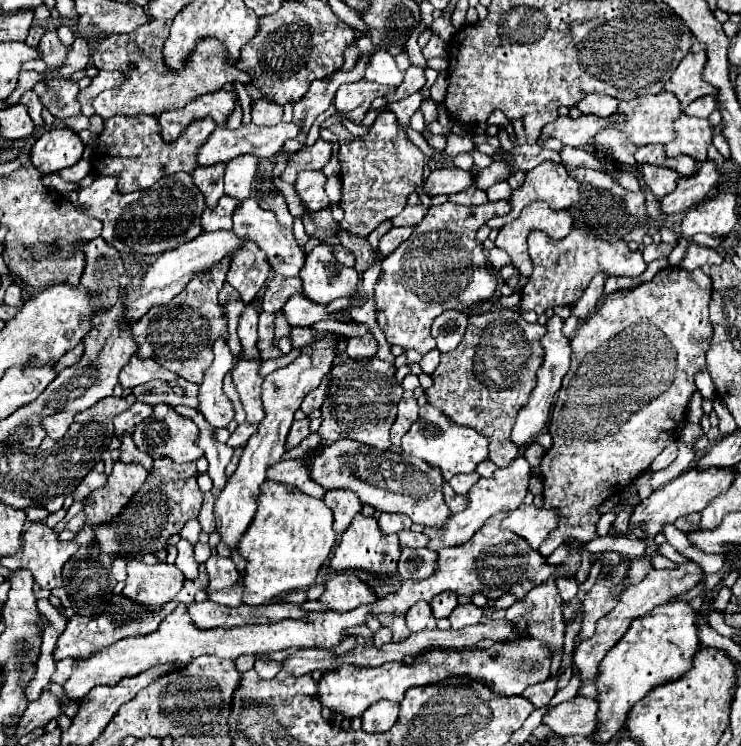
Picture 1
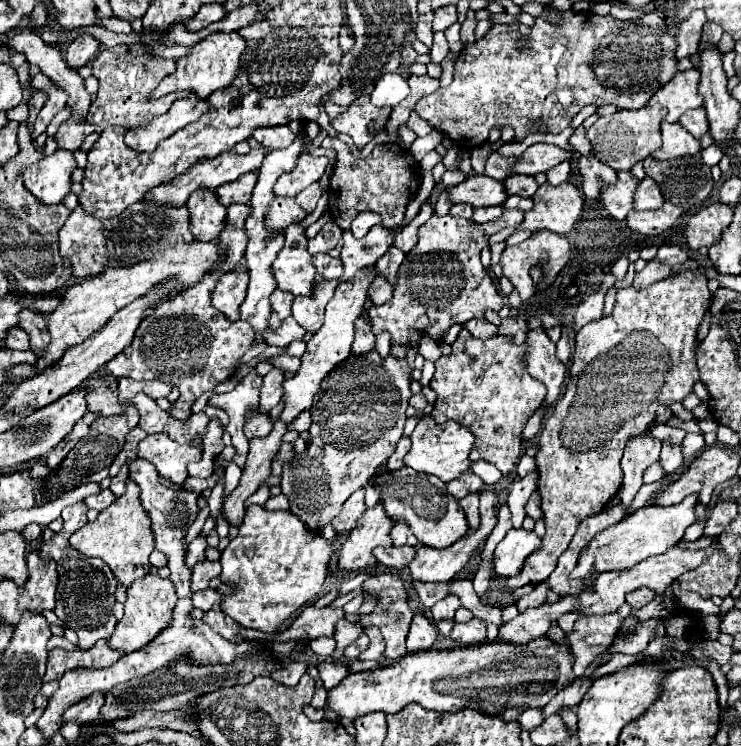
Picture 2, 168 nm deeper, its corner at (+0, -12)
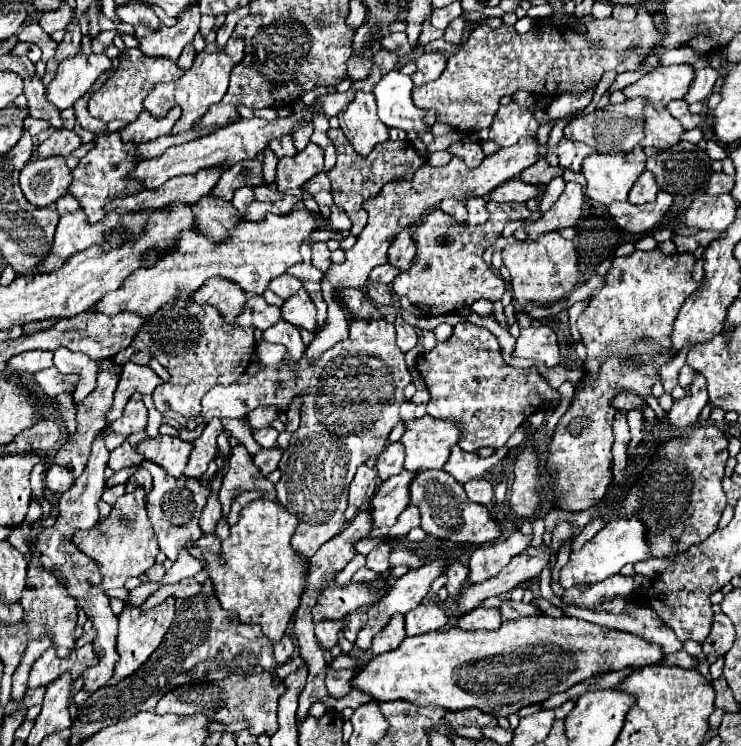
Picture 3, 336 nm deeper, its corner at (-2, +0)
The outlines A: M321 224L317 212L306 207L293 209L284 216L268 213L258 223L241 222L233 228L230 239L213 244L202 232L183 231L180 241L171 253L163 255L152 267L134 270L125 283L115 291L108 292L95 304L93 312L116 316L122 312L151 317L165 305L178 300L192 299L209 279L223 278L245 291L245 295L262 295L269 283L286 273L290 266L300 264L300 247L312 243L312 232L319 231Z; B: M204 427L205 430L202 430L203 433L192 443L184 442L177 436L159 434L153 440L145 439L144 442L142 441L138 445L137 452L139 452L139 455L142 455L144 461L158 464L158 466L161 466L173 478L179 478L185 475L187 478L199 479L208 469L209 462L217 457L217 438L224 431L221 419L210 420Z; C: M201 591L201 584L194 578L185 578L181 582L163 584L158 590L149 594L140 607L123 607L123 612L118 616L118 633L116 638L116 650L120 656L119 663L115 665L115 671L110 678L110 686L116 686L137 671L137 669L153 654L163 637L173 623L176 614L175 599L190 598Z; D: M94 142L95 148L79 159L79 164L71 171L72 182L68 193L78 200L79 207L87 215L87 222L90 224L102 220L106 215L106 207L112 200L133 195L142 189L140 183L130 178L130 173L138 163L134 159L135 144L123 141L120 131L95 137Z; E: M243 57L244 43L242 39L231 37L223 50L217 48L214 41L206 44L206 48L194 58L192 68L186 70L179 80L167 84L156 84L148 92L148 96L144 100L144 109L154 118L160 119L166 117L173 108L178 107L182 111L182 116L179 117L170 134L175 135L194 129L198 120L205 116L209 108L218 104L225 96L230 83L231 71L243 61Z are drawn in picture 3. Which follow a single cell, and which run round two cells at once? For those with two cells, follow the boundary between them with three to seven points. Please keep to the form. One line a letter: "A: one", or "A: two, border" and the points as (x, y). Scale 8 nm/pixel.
A: one
B: two, border (192, 442), (192, 449), (182, 471), (183, 474)
C: two, border (174, 599), (170, 596), (165, 601), (146, 610), (139, 607)
D: one
E: one

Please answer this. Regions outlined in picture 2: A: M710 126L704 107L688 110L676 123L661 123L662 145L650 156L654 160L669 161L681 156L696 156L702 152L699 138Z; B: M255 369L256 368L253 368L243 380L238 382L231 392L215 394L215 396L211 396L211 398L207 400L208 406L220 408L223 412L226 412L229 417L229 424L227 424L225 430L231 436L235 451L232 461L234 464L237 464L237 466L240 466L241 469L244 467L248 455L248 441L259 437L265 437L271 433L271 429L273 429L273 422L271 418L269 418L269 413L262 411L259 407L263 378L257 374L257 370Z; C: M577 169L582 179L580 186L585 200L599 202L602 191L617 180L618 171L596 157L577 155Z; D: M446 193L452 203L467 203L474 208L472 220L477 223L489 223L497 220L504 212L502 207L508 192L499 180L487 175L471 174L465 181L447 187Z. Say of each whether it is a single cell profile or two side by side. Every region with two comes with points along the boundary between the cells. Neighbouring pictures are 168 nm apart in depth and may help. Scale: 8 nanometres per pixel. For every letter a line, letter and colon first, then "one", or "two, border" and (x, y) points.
A: two, border (678, 121), (688, 131), (698, 139)
B: two, border (258, 407), (251, 409), (246, 414), (243, 433), (248, 440)
C: one
D: two, border (501, 206), (477, 206), (474, 209)

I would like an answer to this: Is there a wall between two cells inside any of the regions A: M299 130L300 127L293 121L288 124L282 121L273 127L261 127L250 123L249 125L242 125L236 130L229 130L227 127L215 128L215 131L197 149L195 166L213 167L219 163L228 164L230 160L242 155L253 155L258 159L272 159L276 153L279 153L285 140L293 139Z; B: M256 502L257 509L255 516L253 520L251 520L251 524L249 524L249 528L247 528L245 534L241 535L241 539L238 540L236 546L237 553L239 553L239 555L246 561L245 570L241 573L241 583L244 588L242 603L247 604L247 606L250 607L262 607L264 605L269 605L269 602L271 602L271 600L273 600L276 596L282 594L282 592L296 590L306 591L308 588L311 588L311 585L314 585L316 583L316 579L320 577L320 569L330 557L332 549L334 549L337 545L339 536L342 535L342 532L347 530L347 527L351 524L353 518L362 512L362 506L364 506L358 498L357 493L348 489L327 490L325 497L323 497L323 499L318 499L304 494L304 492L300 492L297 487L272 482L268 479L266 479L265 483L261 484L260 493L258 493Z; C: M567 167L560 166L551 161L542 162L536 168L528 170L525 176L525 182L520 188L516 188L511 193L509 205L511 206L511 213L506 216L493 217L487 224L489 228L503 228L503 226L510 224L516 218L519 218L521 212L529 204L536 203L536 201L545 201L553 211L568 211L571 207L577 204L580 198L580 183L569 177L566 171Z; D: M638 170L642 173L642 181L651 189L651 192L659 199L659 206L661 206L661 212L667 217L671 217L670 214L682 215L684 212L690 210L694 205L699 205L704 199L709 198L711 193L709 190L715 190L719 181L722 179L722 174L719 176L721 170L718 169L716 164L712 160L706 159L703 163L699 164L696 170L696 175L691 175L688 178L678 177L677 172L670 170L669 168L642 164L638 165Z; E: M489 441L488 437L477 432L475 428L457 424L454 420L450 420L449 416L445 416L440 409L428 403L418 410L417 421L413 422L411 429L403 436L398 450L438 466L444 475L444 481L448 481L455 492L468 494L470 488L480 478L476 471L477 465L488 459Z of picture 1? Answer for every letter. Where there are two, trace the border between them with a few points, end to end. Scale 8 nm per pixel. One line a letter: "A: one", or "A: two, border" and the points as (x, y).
A: one
B: two, border (323, 499), (333, 517), (332, 528), (339, 535)
C: one
D: two, border (678, 177), (673, 189), (659, 199)
E: two, border (475, 471), (455, 474), (448, 481)

